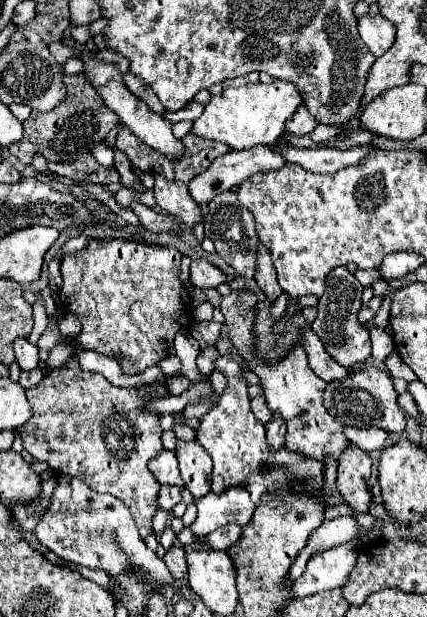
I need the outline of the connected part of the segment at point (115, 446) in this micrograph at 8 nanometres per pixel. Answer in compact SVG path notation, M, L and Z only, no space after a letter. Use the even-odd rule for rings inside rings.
M74 353L60 369L54 369L36 387L26 391L26 397L32 405L34 417L26 425L18 427L16 431L24 441L24 449L38 461L46 461L56 473L68 475L68 477L78 477L92 491L110 493L110 495L118 497L120 501L124 501L134 515L134 521L140 529L140 537L144 539L152 533L152 517L156 513L156 497L158 497L158 481L154 479L152 471L148 469L148 461L164 449L162 439L160 439L162 437L160 415L148 413L146 403L150 399L166 397L166 395L170 395L170 391L168 391L166 381L154 381L154 383L150 383L148 397L140 397L138 391L114 387L104 377L98 377L96 381L92 381L94 375L96 373L80 369L78 355Z

